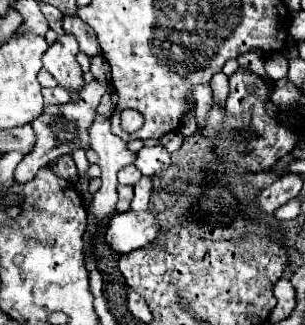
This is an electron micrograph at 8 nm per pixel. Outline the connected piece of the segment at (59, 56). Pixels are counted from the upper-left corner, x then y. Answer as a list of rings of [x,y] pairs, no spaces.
[[[62,35],[56,39],[54,45],[48,47],[44,53],[44,69],[58,81],[60,87],[68,89],[72,95],[72,101],[78,101],[78,93],[84,87],[82,69],[76,61],[78,55],[78,43],[72,35]]]

